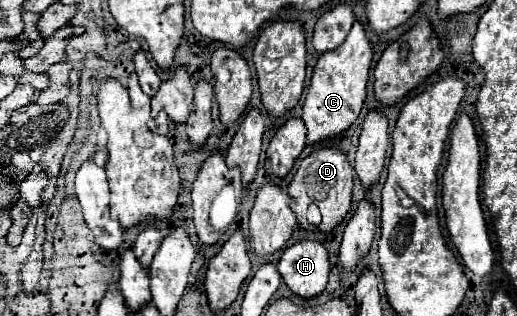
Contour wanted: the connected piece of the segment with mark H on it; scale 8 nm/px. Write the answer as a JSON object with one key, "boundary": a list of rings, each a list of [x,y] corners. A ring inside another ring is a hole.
{"boundary":[[[299,241],[283,251],[277,265],[283,283],[299,297],[311,299],[325,291],[329,277],[329,255],[319,241]]]}

